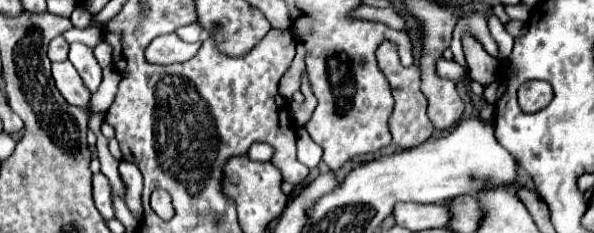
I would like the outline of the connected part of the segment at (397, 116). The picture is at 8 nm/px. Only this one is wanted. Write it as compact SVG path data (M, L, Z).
M384 41L378 51L376 51L376 59L378 65L382 69L382 73L388 77L390 87L392 87L392 95L394 95L394 111L390 117L390 133L392 133L392 143L398 145L400 149L410 149L416 145L422 145L424 141L430 139L430 135L434 133L434 125L430 123L428 115L426 115L426 97L420 91L420 69L418 65L414 67L402 67L398 61L398 53L396 53L396 45L390 41Z

